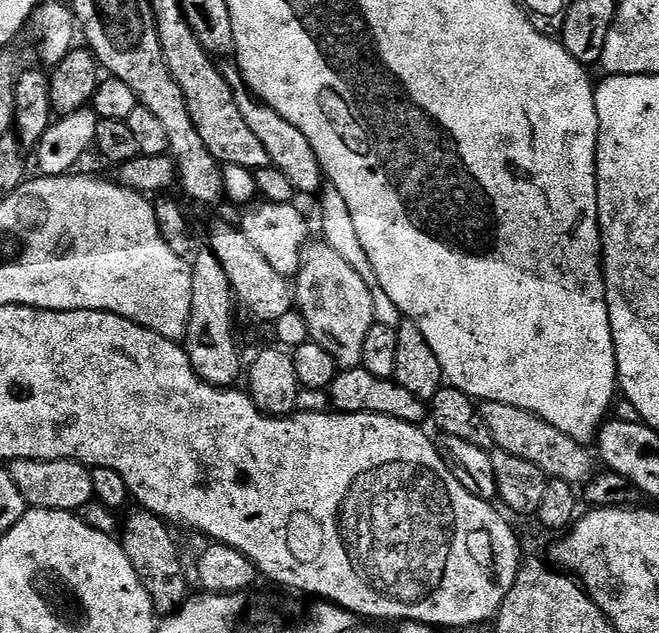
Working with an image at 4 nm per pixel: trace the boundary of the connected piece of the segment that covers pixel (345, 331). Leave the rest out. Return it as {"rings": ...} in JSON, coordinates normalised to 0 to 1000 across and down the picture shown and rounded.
{"rings":[[[490,381],[472,382],[463,384],[454,398],[454,425],[443,455],[463,529],[505,564],[511,577],[524,577],[525,566],[534,566],[533,577],[548,580],[555,528],[571,510],[566,457]]]}

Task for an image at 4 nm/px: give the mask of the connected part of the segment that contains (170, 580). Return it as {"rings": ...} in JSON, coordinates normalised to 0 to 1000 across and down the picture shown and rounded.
{"rings":[[[217,806],[206,809],[196,818],[188,837],[188,853],[185,852],[188,872],[197,882],[206,902],[214,907],[214,912],[225,916],[228,926],[223,923],[223,937],[228,945],[229,942],[234,945],[238,957],[255,961],[249,964],[266,962],[285,942],[284,912],[278,907],[272,867],[267,869],[250,823],[228,809]]]}

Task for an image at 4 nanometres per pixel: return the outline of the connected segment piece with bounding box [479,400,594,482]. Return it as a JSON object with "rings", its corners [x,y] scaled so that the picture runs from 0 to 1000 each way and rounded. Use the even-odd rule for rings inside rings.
{"rings":[[[733,633],[727,640],[728,664],[741,681],[741,689],[760,708],[766,722],[792,730],[804,730],[822,742],[827,754],[860,758],[863,761],[891,760],[900,750],[901,720],[869,690],[856,684],[807,651],[786,648],[786,641],[768,641],[762,635]]]}

